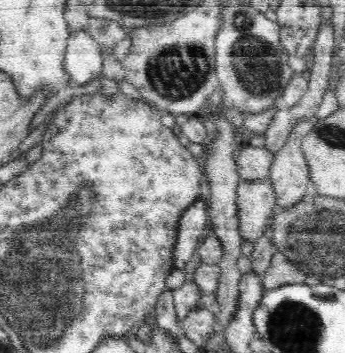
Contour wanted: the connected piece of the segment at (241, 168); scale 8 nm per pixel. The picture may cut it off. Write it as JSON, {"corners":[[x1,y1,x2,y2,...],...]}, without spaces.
{"corners":[[247,146,243,148,235,161,240,179,255,181,265,179,270,174,274,154,267,149]]}

